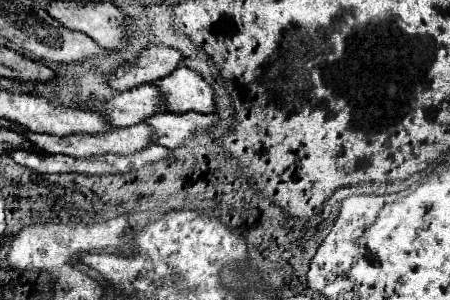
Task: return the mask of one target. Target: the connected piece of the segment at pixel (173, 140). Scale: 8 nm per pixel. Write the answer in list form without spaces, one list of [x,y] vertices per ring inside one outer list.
[[[156,113],[150,115],[146,119],[146,123],[152,129],[152,139],[158,145],[164,145],[168,149],[176,149],[180,143],[184,143],[188,137],[192,137],[194,131],[200,129],[208,129],[212,123],[218,121],[218,115],[214,113],[182,113],[182,115],[174,115],[174,113]]]

